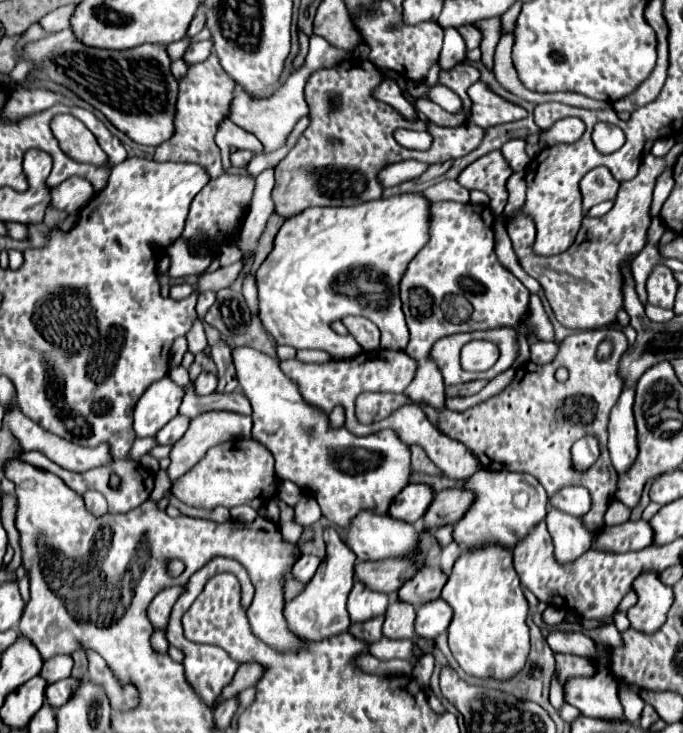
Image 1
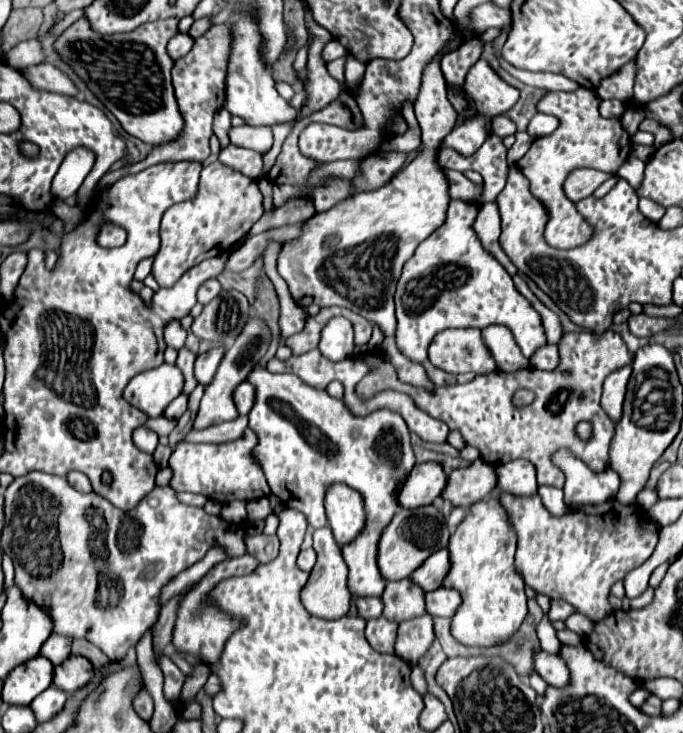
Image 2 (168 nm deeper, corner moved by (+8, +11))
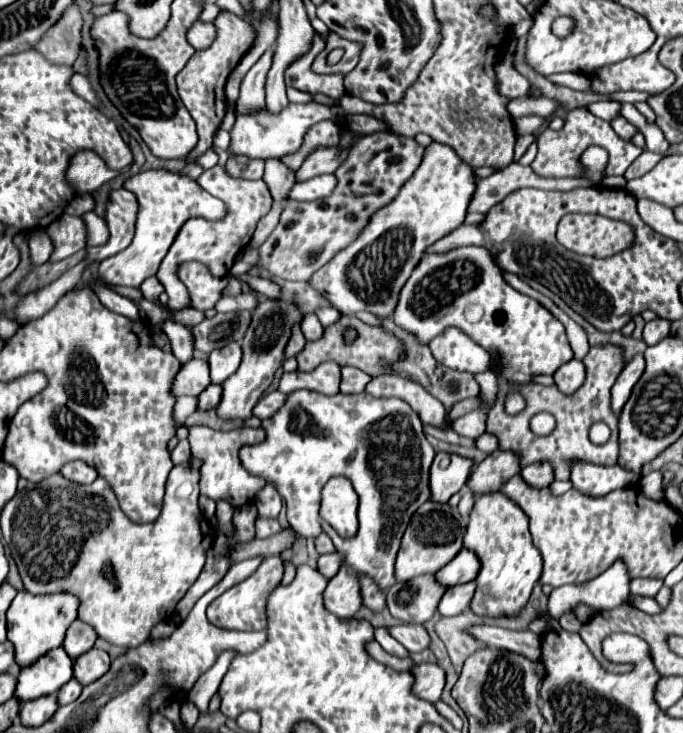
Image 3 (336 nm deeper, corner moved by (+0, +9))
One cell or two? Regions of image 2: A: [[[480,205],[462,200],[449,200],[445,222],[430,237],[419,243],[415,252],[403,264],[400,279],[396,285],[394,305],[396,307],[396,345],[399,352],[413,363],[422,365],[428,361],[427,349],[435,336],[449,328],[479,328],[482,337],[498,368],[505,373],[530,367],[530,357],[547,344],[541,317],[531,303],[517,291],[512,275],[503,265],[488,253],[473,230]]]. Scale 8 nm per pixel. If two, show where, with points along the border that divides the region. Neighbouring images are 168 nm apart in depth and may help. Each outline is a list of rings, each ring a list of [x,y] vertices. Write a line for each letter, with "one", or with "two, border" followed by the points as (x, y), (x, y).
A: two, border (482, 330), (490, 324), (499, 323), (505, 325), (514, 337), (519, 350), (528, 359)

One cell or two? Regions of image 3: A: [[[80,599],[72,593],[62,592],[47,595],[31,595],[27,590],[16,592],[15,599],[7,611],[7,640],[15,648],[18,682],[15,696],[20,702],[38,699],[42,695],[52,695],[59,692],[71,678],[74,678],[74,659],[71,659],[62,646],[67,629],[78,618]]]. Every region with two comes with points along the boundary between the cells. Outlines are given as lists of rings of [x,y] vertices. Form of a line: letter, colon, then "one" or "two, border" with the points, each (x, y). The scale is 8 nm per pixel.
A: two, border (61, 646), (48, 650), (31, 664), (18, 669)

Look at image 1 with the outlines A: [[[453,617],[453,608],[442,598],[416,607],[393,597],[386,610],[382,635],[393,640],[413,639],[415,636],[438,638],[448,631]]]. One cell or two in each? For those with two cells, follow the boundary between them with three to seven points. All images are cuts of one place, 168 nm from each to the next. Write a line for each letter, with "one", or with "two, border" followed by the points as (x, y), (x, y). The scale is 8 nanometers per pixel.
A: two, border (416, 607), (413, 622), (416, 635)

